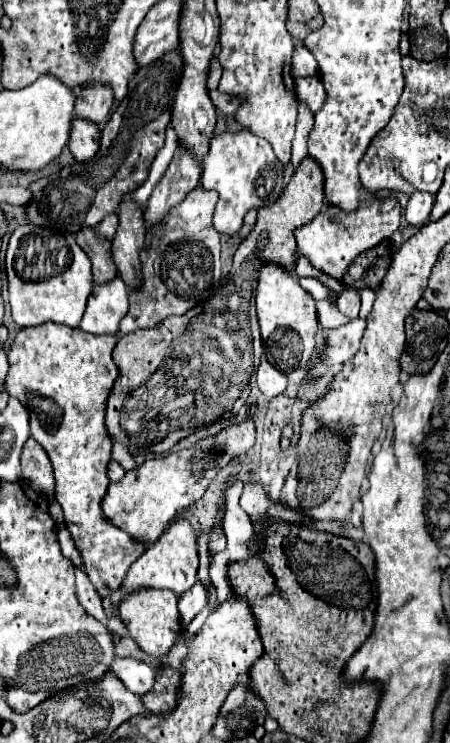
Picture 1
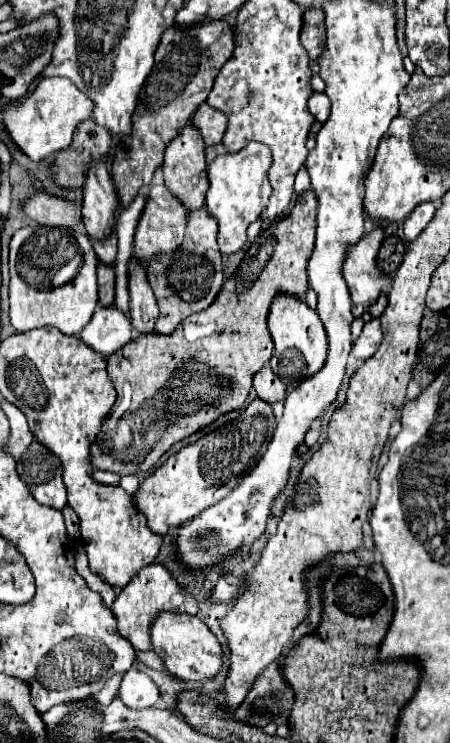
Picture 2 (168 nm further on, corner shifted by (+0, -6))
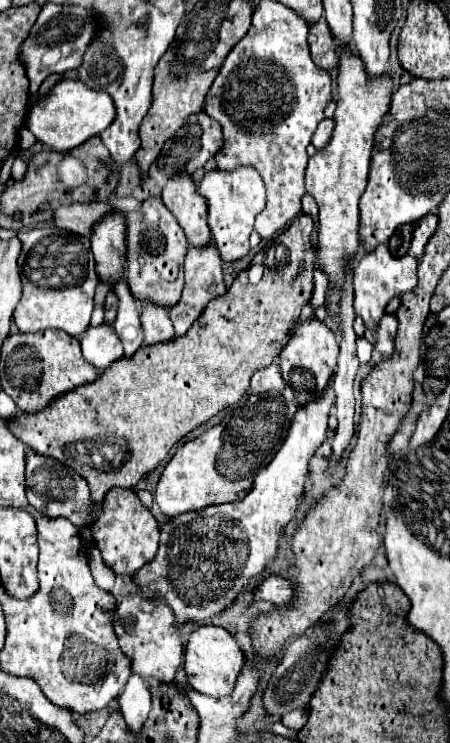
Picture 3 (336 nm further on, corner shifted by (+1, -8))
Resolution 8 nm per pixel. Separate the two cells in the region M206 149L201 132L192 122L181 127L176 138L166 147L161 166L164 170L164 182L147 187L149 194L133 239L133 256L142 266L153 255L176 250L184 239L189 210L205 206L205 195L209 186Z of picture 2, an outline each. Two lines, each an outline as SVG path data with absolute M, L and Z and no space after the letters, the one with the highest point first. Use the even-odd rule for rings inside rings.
M189 122L184 127L177 131L176 138L172 139L171 143L166 147L164 154L162 169L164 170L165 187L180 199L181 203L188 210L199 209L205 206L205 195L208 190L209 180L207 176L207 160L204 138L201 132Z
M165 184L149 185L147 189L149 194L133 239L133 256L140 261L142 266L145 266L153 255L171 253L181 245L189 214L184 203L172 194Z

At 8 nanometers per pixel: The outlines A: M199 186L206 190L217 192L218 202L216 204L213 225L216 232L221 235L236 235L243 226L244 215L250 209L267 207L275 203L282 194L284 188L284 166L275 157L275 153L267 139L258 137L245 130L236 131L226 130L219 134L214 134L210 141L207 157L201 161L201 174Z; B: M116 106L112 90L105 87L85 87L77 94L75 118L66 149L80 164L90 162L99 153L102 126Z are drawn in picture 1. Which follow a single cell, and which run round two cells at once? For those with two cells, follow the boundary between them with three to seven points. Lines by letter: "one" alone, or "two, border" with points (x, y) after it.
A: one
B: two, border (75, 117), (90, 120), (99, 126)

